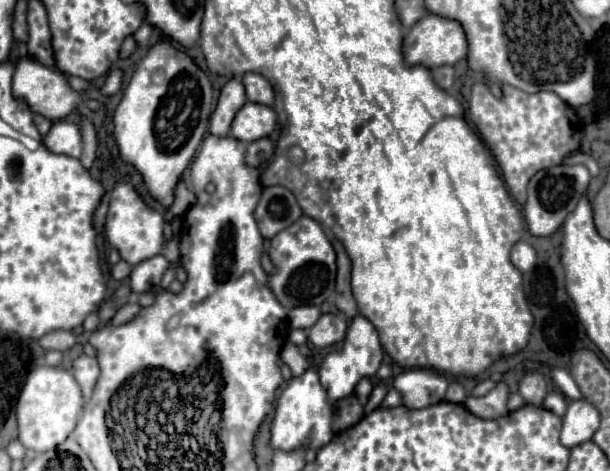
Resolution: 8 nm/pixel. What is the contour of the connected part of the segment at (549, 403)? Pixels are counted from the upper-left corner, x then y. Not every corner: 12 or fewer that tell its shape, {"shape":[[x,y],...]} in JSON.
{"shape":[[560,392],[548,394],[544,406],[564,416],[566,400]]}

